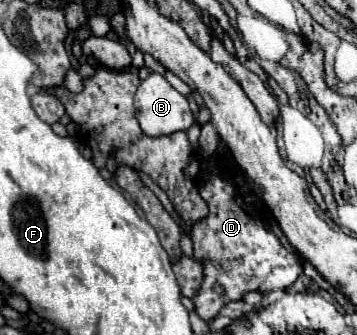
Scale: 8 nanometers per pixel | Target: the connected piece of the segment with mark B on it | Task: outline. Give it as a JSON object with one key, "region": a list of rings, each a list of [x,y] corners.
{"region":[[[150,73],[148,79],[144,79],[136,91],[136,117],[142,127],[142,131],[150,137],[160,137],[160,135],[170,135],[174,131],[188,131],[194,125],[194,113],[190,111],[188,99],[178,93],[160,73]]]}

